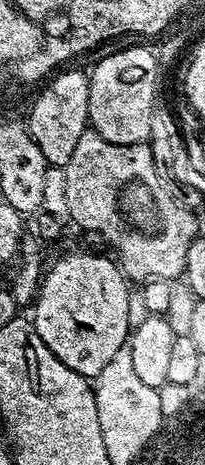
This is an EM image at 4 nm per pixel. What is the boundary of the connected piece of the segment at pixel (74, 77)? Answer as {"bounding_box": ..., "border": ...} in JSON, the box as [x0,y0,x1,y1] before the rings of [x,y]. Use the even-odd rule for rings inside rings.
{"bounding_box":[27,70,90,167],"border":[[[79,70],[60,71],[55,80],[50,79],[47,88],[34,102],[27,121],[27,129],[52,167],[64,167],[79,138],[87,131],[89,123],[90,86],[88,75]]]}

